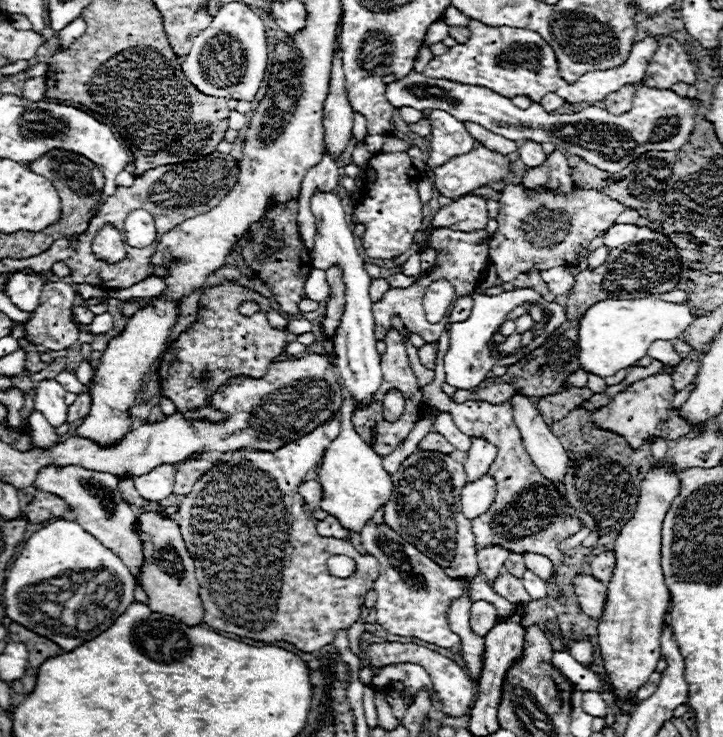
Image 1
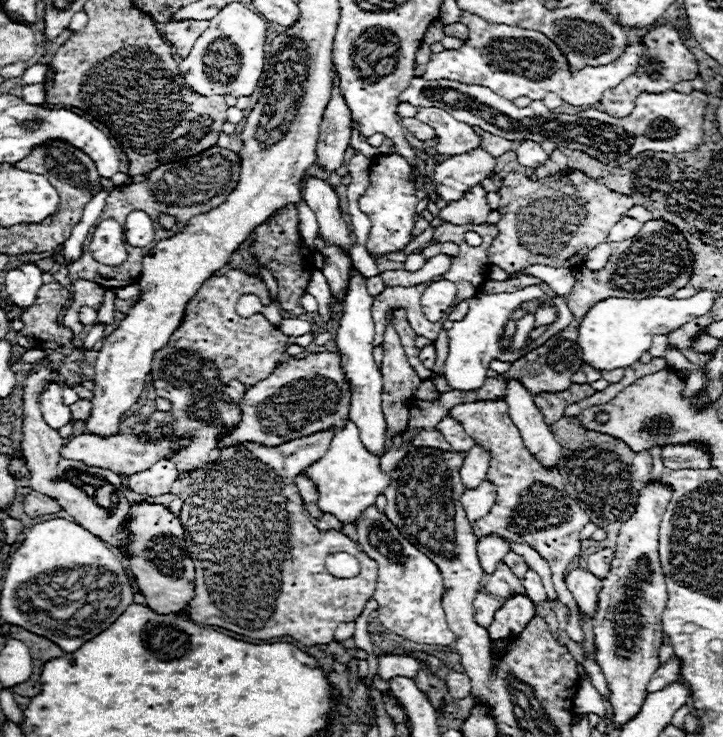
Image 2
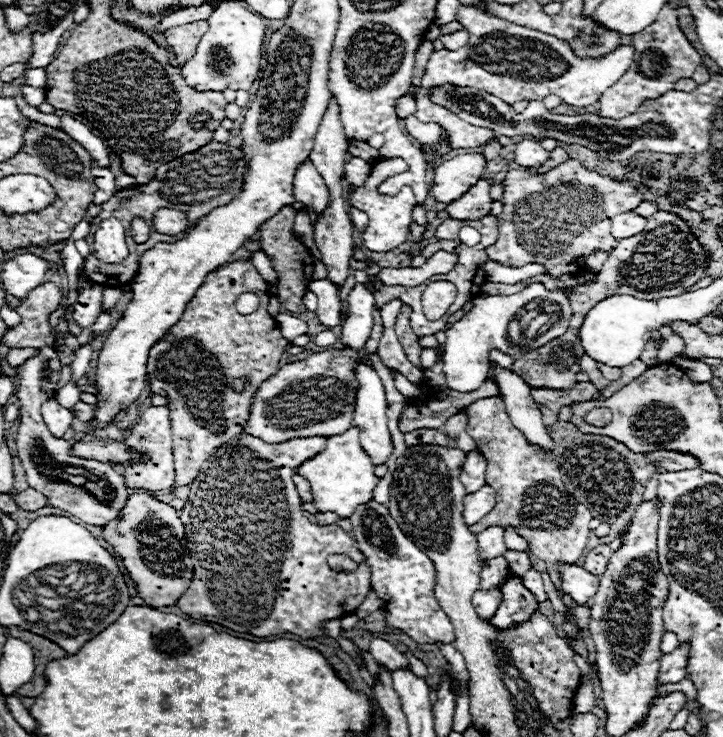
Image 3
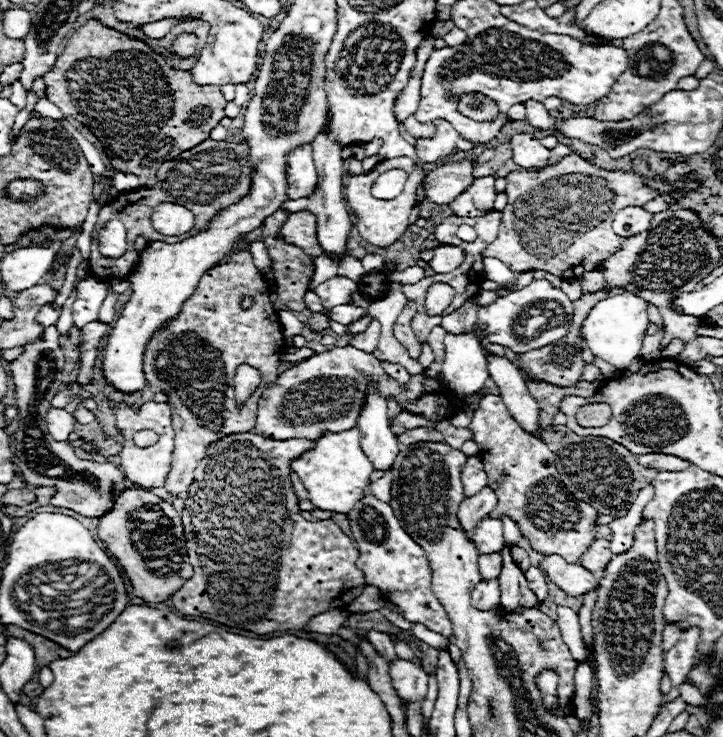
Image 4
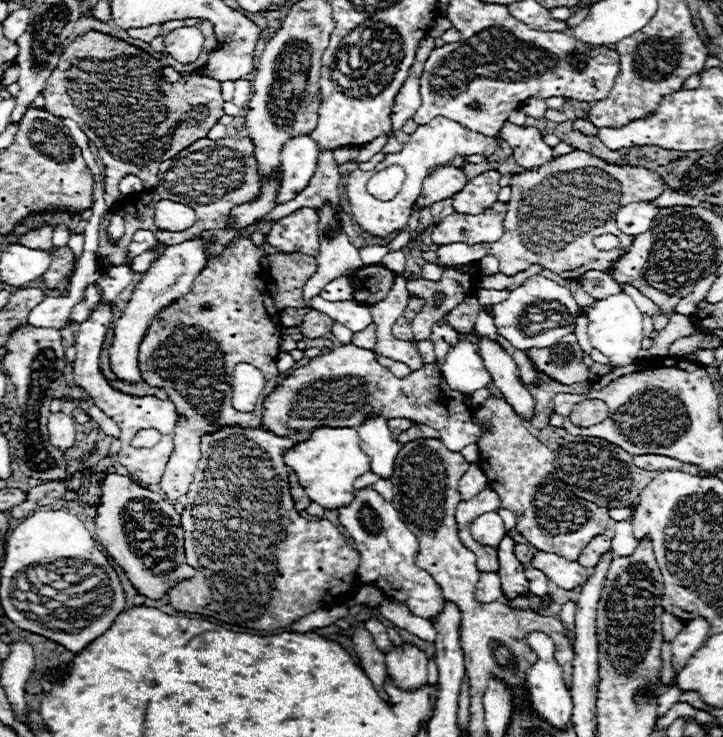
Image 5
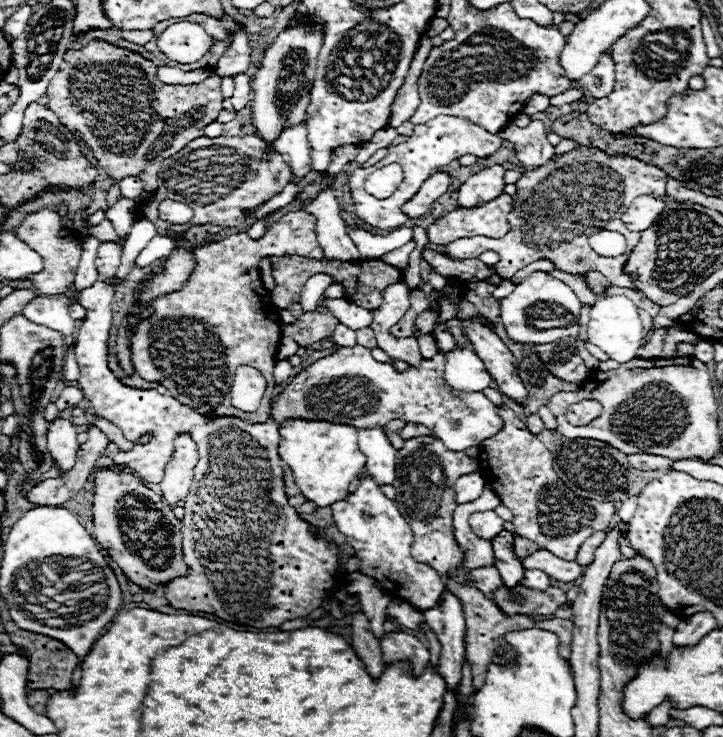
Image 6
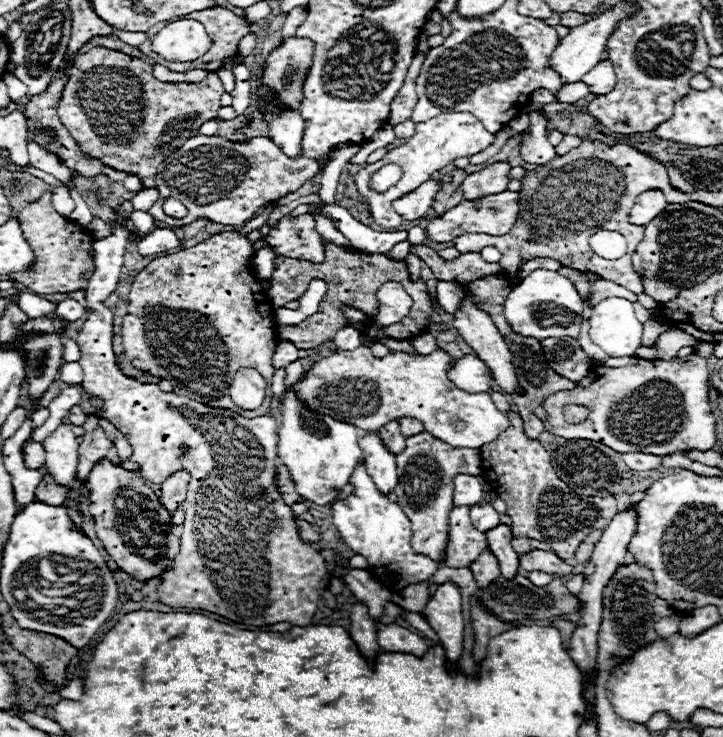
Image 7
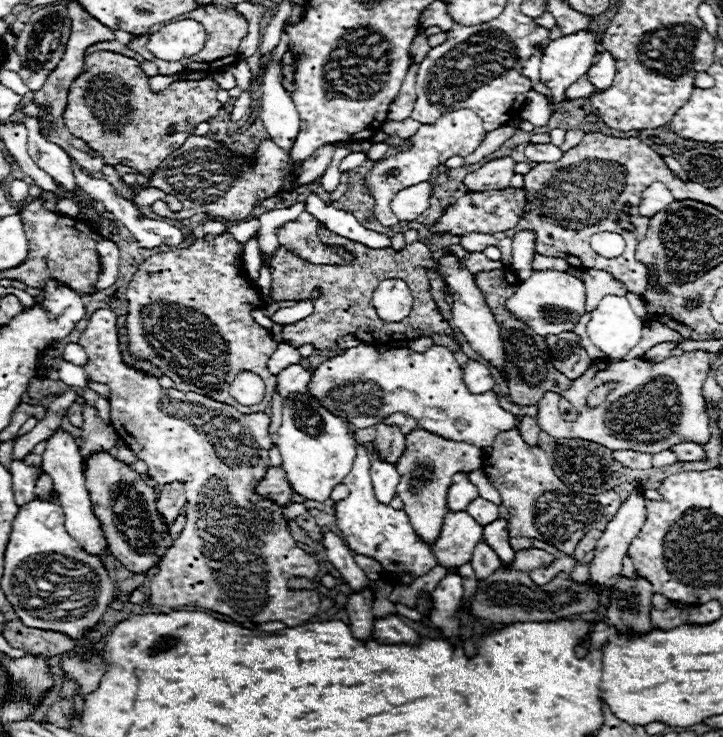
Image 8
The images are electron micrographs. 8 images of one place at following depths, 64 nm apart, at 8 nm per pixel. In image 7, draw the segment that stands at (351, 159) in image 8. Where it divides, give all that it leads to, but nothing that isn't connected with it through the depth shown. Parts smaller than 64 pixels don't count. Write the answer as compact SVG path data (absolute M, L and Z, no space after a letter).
M386 124L386 130L380 128L380 130L370 138L370 142L368 142L366 146L360 148L360 152L352 158L352 164L360 164L360 166L364 166L364 164L366 164L366 158L368 158L376 148L388 146L388 144L392 144L392 142L394 142L394 130L392 130L390 124Z

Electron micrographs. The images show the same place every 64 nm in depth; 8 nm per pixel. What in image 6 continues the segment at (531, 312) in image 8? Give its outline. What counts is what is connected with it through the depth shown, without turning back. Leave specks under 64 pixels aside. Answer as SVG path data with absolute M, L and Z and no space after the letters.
M532 272L528 278L524 278L514 288L514 292L508 298L504 298L500 302L500 320L502 320L504 328L506 328L506 334L514 342L520 342L520 344L550 344L550 342L560 340L560 338L566 338L566 336L578 338L578 324L572 324L572 326L566 326L566 328L548 328L548 330L536 330L536 328L528 326L526 324L526 308L528 306L534 306L536 302L558 302L574 318L578 318L578 314L580 314L580 300L576 298L576 294L566 284L562 284L556 278L550 278L546 272Z

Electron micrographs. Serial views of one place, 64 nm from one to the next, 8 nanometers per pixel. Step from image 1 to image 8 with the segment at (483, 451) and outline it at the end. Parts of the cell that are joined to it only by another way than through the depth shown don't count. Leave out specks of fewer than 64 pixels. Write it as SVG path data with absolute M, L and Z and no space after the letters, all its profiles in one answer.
M456 474L448 492L448 508L450 512L462 512L470 500L476 500L478 496L478 488L464 474Z

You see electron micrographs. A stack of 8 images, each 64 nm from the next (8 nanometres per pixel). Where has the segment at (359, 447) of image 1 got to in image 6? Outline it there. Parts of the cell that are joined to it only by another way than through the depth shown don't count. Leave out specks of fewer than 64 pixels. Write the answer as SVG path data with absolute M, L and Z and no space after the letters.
M288 420L280 428L280 436L282 444L278 452L282 462L292 468L302 494L318 506L332 506L338 500L346 500L350 496L350 482L366 472L366 456L358 448L358 430L354 426Z

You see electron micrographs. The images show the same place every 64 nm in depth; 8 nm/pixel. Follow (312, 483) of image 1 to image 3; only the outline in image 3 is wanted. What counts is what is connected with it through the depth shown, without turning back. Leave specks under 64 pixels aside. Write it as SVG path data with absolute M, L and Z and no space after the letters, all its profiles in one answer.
M294 474L292 480L294 480L296 490L298 490L300 498L302 498L302 510L306 510L306 512L310 512L310 514L318 514L316 506L312 504L312 488L310 488L310 484L308 484L300 474Z

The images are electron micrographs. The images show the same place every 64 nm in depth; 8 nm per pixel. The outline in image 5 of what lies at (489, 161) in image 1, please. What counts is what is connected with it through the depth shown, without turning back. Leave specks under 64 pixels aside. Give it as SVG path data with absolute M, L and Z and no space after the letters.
M440 166L438 170L434 170L434 172L430 172L426 176L424 186L422 186L422 192L420 192L420 196L418 196L418 200L416 200L414 206L424 208L424 206L430 206L434 202L452 198L466 184L468 184L468 178L466 178L466 174L460 168Z

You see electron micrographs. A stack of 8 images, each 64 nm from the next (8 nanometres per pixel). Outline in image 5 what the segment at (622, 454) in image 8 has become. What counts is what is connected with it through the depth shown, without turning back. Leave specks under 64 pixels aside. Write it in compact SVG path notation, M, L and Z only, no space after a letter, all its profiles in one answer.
M642 454L634 456L634 466L646 468L646 470L682 470L684 462L674 460L670 456L660 456L660 454Z

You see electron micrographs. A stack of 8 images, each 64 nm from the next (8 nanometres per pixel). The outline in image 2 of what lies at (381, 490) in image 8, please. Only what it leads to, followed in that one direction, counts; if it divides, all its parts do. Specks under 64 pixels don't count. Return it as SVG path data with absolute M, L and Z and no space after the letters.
M352 264L350 266L350 280L348 280L348 292L344 298L344 308L340 316L340 324L334 336L334 342L338 346L338 352L342 354L342 370L346 372L346 380L350 384L350 420L358 426L364 446L374 454L384 454L384 430L386 422L382 416L382 374L372 358L372 342L374 342L374 320L372 320L372 302L374 298L366 292L366 276Z

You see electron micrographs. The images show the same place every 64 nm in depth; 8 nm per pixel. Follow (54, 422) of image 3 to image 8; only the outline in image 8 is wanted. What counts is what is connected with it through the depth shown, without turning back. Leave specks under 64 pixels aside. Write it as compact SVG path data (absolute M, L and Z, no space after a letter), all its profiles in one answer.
M58 430L46 440L46 450L44 450L44 456L42 456L42 470L52 478L54 490L60 494L58 504L62 504L62 508L64 508L66 530L86 548L86 552L98 554L98 556L108 554L108 546L106 546L102 530L100 530L100 522L92 512L90 494L88 494L86 486L84 486L80 448L78 448L76 438L72 434L68 434L64 430Z

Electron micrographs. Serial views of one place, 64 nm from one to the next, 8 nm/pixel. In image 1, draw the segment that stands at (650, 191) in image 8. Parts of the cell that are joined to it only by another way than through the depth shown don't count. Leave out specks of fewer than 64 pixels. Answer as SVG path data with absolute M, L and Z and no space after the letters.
M618 224L618 226L610 228L610 230L606 232L606 236L604 236L606 248L608 248L608 250L614 250L614 248L618 248L618 246L634 240L636 230L638 230L638 226L634 226L634 224Z

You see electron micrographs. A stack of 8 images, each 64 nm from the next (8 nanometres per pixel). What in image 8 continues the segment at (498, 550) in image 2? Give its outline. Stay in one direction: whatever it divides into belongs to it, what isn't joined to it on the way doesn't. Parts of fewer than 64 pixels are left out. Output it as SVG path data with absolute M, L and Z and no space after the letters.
M482 498L470 502L466 512L470 512L470 516L474 516L474 520L478 520L478 524L482 524L482 526L486 526L486 524L490 524L490 522L500 518L498 506L488 502L488 500L482 500Z

